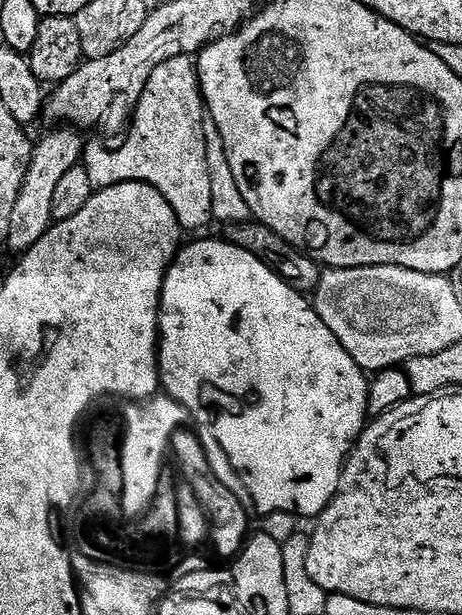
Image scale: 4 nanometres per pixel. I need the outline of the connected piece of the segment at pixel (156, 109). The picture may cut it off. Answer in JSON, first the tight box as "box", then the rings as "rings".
{"box":[83,55,211,231],"rings":[[[190,55],[175,56],[151,72],[136,110],[133,111],[131,125],[124,135],[125,143],[118,150],[108,150],[97,142],[90,141],[85,147],[83,165],[91,176],[91,184],[97,190],[105,190],[120,182],[145,182],[164,196],[167,204],[175,212],[182,231],[197,230],[210,225],[211,212],[211,172],[207,168],[207,144],[203,140],[203,120],[207,117],[205,100],[201,97],[201,81],[197,79],[197,64]]]}

